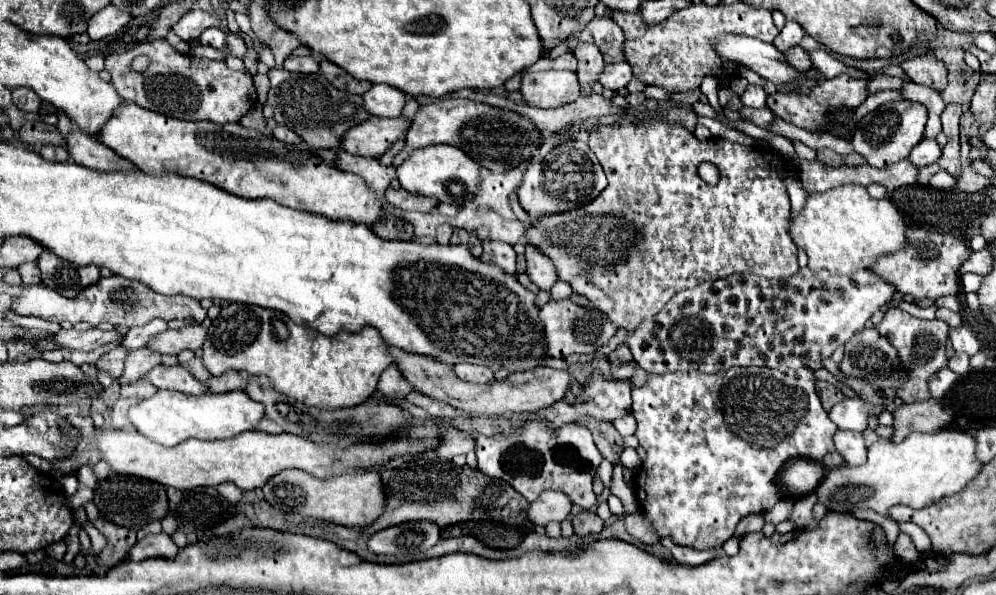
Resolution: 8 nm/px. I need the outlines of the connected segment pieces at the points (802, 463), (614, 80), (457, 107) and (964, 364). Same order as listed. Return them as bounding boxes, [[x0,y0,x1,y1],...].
[[780,458,822,494],[600,62,632,92],[406,98,540,172],[948,354,970,376]]

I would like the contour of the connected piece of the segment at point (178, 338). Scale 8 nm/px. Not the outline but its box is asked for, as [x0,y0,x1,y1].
[148,324,206,354]

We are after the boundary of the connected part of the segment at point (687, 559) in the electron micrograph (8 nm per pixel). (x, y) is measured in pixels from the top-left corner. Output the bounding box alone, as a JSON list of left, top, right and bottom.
[660,538,718,566]

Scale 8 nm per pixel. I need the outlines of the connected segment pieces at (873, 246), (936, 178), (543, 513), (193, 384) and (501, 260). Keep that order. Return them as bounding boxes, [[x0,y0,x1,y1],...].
[[790,184,906,274],[930,170,954,190],[528,490,572,526],[144,364,208,394],[480,240,516,274]]

